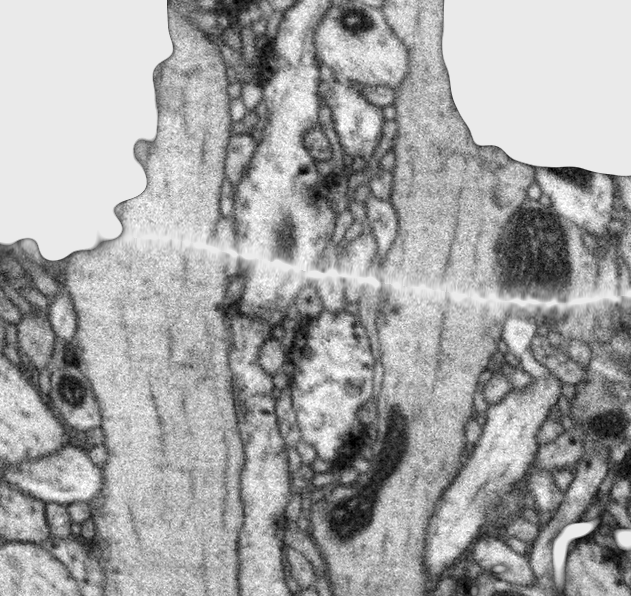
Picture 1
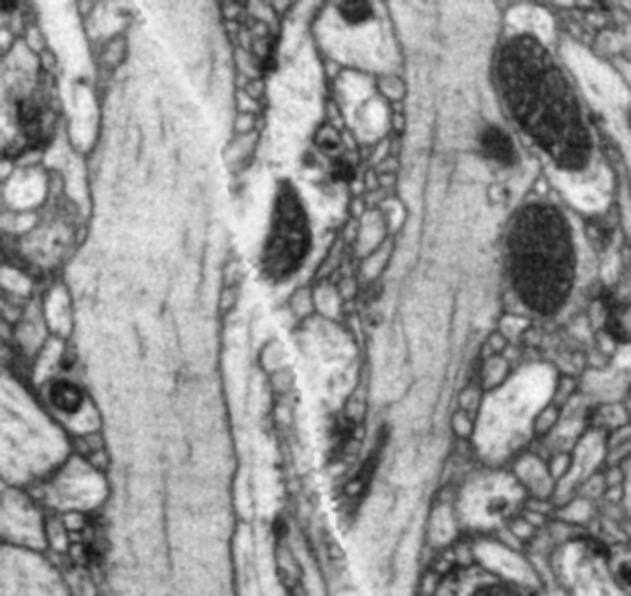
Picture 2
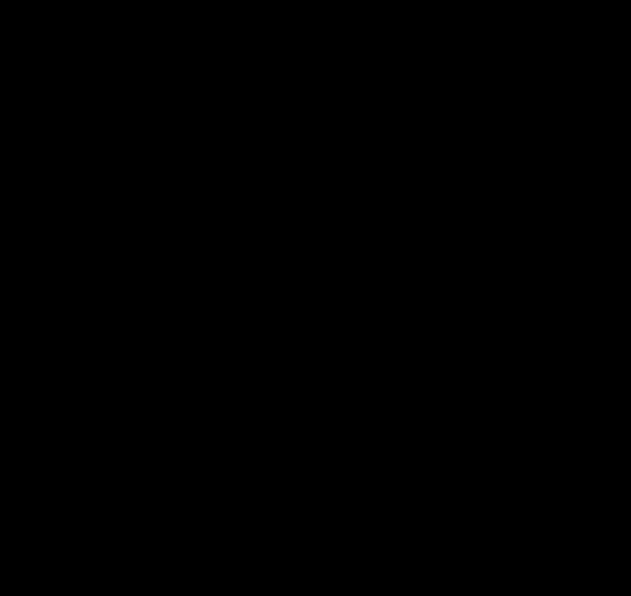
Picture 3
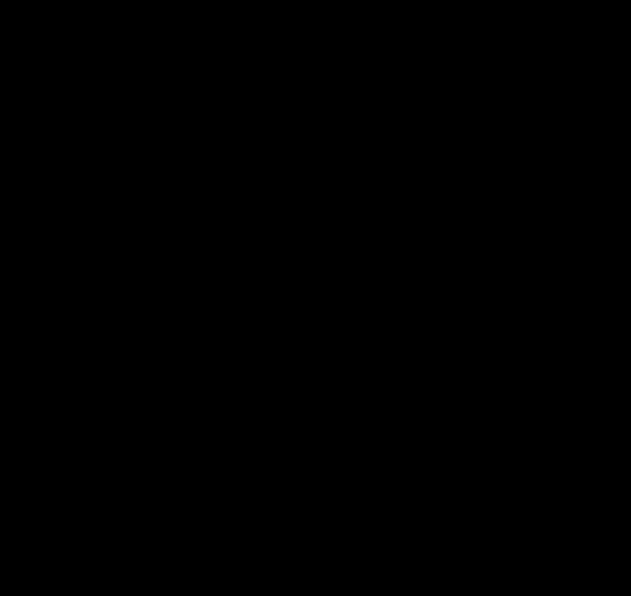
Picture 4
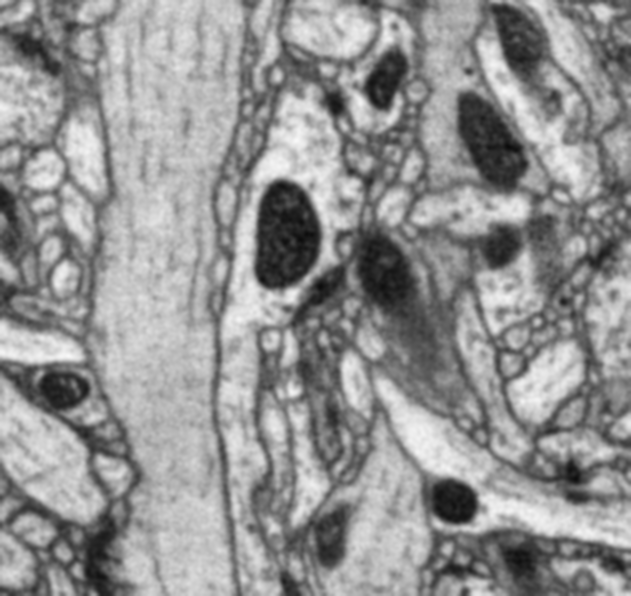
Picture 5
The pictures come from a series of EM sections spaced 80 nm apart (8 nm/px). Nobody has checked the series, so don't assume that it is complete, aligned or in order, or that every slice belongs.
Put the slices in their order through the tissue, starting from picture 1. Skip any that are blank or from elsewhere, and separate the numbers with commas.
1, 2, 5

